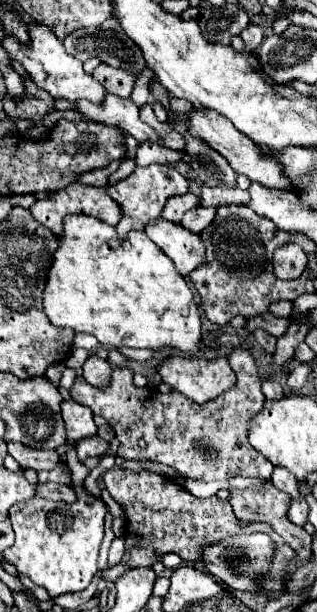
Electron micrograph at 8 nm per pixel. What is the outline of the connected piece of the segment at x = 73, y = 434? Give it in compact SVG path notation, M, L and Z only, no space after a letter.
M63 401L61 413L63 413L69 441L81 441L97 435L97 425L93 421L93 411L89 407L75 401Z

